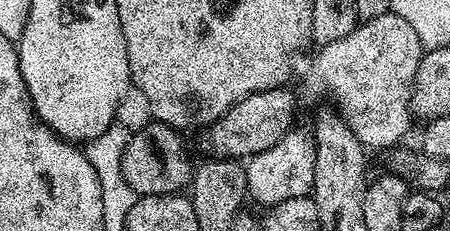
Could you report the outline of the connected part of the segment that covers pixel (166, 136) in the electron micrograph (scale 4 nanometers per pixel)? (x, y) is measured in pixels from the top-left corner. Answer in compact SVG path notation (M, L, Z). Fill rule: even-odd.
M153 120L133 133L123 154L122 174L137 197L175 195L183 189L182 186L191 185L194 162L191 162L181 136L177 129Z

